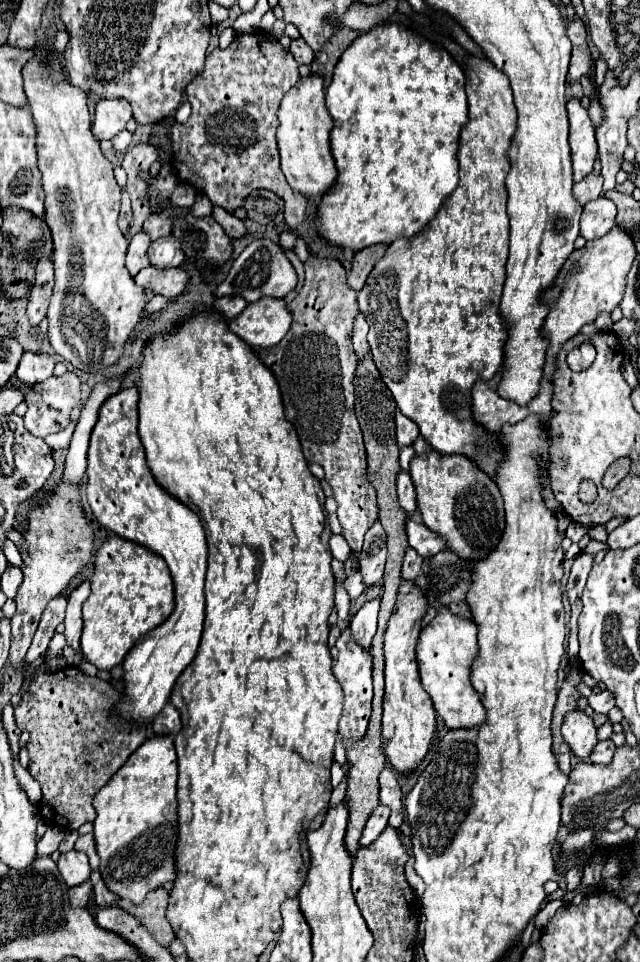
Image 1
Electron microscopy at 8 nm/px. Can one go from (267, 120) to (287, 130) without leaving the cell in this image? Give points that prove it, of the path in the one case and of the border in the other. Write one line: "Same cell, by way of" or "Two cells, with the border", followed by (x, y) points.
Two cells, with the border (301, 78), (296, 82), (295, 86), (292, 86), (291, 90), (288, 90), (278, 110), (276, 140), (281, 158), (281, 169), (289, 185)

